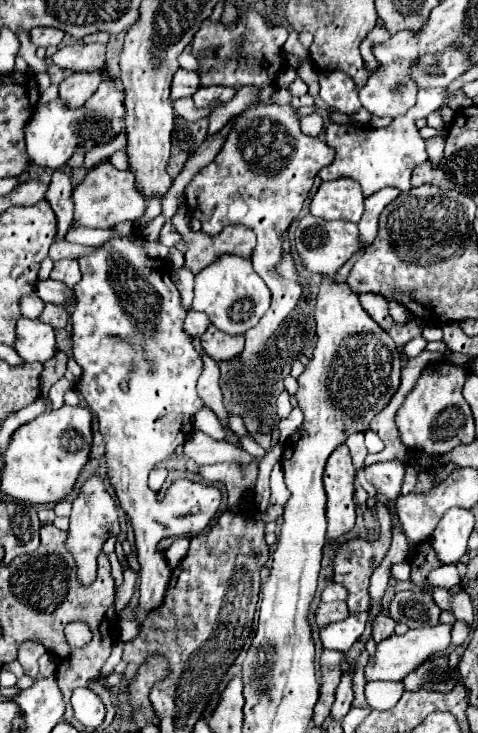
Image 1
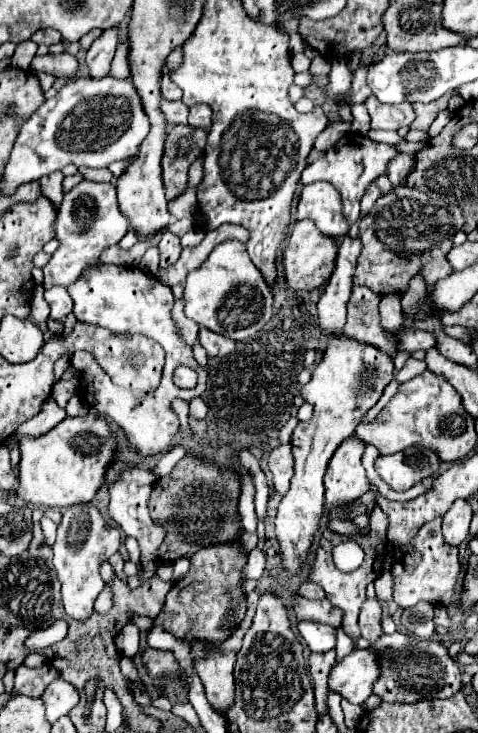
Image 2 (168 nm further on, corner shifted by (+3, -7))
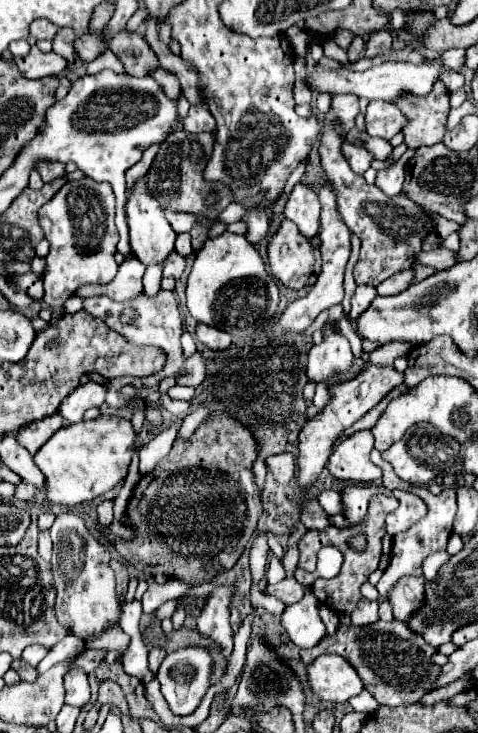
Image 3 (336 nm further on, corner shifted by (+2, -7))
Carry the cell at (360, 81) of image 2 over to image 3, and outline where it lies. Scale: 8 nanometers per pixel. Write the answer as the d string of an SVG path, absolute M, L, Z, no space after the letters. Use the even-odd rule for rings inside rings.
M334 95L330 103L330 111L322 115L322 137L320 137L320 165L326 171L326 179L336 193L336 207L342 215L346 227L356 233L362 241L358 263L354 267L354 279L358 285L378 287L388 277L410 269L410 255L418 253L422 241L428 237L432 223L424 215L422 207L408 197L388 197L378 191L376 185L368 185L362 177L358 177L342 155L344 135L354 127L354 119L358 115L358 97L356 95Z

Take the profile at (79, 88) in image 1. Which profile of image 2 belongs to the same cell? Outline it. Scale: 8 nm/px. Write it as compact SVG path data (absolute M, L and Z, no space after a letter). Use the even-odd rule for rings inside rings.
M117 29L103 31L103 35L91 45L85 63L93 79L103 79L105 75L109 75L109 65L115 55L115 49L117 49Z

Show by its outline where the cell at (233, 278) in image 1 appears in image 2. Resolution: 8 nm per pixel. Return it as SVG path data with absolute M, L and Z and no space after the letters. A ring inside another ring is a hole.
M225 241L211 251L207 261L185 279L185 315L233 341L247 339L261 331L273 317L273 293L259 269L249 259L241 241Z

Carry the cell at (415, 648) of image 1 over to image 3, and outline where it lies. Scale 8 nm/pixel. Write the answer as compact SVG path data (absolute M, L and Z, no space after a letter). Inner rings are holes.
M320 655L314 663L306 665L306 673L310 691L324 701L346 703L364 689L356 669L340 655Z

